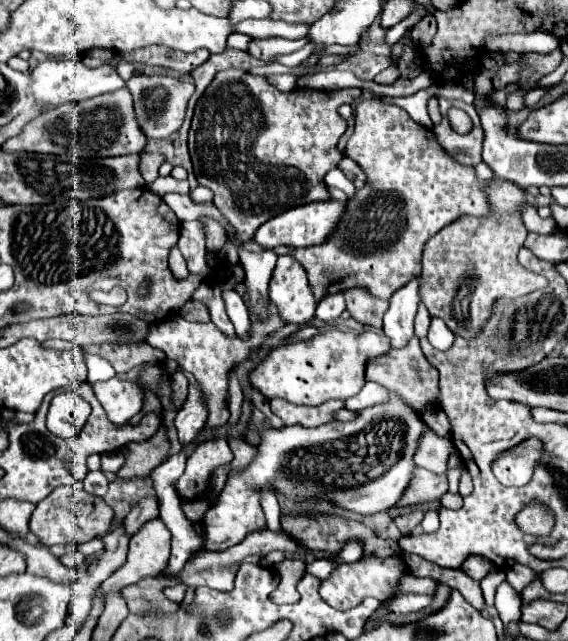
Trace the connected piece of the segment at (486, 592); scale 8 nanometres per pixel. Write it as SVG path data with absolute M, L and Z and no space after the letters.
M493 566L489 570L489 574L483 578L481 582L481 588L483 588L483 596L485 596L485 604L487 604L487 610L493 610L493 598L495 598L495 590L497 586L505 580L505 568L497 568Z

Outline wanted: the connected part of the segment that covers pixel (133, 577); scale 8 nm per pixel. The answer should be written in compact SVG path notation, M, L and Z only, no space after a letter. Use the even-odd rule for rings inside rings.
M161 518L145 522L137 534L131 536L127 562L113 572L101 586L103 594L135 584L145 576L159 576L169 560L171 534Z

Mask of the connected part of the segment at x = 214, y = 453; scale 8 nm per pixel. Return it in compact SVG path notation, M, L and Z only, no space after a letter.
M209 440L197 446L197 450L187 458L185 474L177 480L177 494L181 498L199 498L207 494L209 478L215 468L229 464L233 452L225 440Z

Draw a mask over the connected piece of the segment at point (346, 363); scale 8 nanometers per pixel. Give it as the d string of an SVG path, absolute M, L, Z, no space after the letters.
M341 330L319 332L311 340L279 346L251 372L249 382L265 398L283 398L291 404L317 406L327 400L347 400L365 386L365 364L369 358L389 352L389 340L375 332L351 334Z

